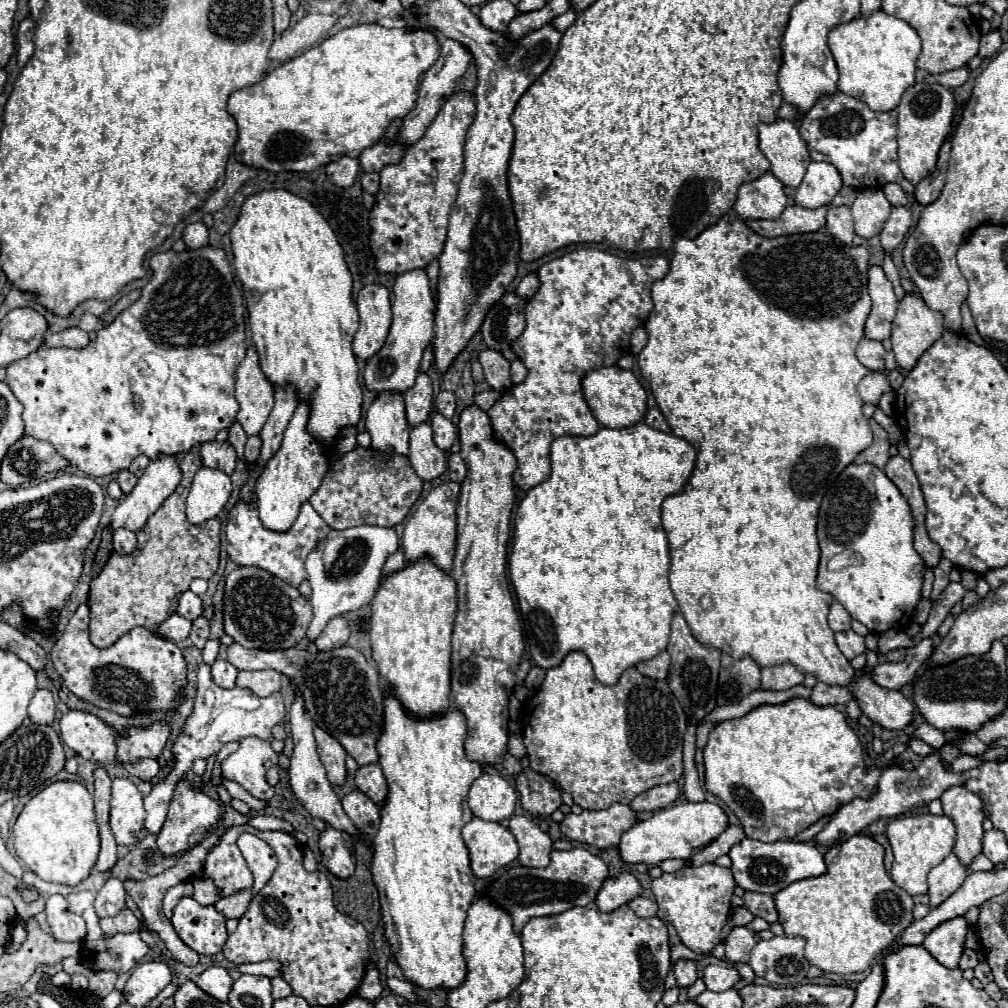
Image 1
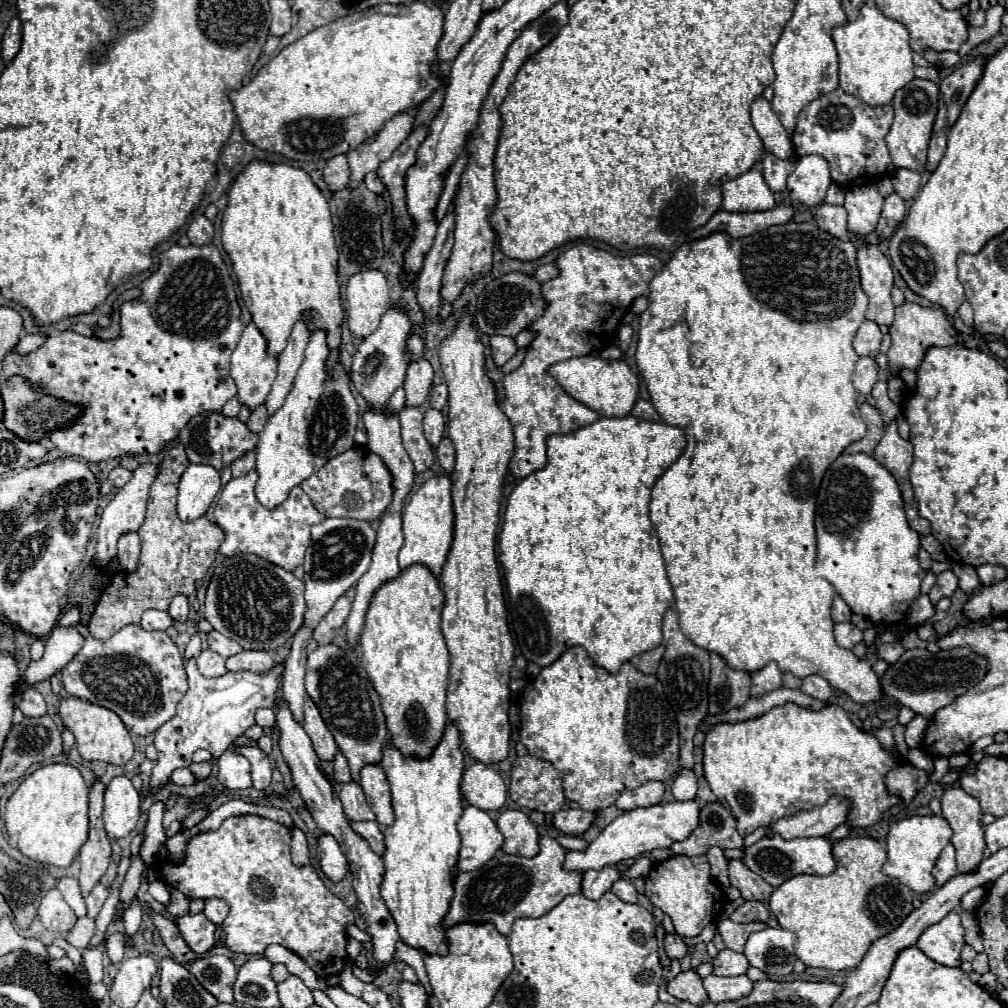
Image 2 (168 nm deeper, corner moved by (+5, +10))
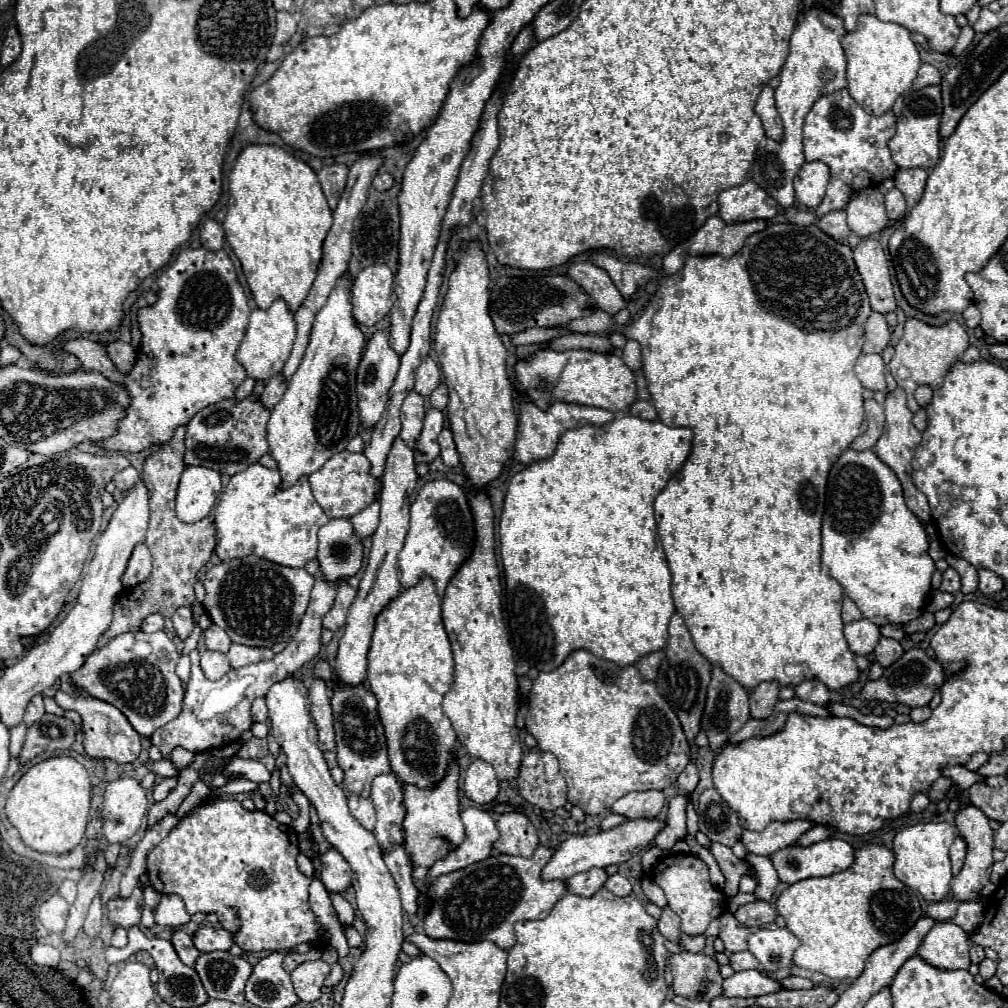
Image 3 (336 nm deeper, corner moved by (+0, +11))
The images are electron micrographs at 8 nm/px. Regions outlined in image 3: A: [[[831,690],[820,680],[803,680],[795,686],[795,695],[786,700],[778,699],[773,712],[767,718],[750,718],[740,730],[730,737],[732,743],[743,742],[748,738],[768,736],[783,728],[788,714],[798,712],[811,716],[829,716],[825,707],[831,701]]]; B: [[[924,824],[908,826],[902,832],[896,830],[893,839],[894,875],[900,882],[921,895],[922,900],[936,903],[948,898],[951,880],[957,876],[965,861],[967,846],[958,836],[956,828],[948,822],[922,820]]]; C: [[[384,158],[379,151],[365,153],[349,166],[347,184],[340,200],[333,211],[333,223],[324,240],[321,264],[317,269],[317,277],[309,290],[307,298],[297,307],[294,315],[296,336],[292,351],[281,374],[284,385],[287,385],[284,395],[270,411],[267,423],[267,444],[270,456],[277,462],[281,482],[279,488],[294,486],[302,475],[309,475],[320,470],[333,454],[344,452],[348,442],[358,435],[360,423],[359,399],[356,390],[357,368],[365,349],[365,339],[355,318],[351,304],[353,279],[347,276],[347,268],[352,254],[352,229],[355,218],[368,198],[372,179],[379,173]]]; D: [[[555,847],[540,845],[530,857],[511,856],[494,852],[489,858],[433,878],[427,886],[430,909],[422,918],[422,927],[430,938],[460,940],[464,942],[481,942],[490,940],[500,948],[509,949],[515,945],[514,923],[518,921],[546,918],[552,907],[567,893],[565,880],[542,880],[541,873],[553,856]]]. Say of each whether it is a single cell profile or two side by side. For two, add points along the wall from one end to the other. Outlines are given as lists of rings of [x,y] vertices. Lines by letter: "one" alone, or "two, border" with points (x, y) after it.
A: two, border (795, 695), (810, 701), (824, 707)
B: two, border (958, 836), (951, 843), (948, 851), (950, 870), (953, 875)
C: two, border (345, 274), (337, 281), (322, 307), (315, 314), (303, 356), (289, 382), (286, 384)
D: one

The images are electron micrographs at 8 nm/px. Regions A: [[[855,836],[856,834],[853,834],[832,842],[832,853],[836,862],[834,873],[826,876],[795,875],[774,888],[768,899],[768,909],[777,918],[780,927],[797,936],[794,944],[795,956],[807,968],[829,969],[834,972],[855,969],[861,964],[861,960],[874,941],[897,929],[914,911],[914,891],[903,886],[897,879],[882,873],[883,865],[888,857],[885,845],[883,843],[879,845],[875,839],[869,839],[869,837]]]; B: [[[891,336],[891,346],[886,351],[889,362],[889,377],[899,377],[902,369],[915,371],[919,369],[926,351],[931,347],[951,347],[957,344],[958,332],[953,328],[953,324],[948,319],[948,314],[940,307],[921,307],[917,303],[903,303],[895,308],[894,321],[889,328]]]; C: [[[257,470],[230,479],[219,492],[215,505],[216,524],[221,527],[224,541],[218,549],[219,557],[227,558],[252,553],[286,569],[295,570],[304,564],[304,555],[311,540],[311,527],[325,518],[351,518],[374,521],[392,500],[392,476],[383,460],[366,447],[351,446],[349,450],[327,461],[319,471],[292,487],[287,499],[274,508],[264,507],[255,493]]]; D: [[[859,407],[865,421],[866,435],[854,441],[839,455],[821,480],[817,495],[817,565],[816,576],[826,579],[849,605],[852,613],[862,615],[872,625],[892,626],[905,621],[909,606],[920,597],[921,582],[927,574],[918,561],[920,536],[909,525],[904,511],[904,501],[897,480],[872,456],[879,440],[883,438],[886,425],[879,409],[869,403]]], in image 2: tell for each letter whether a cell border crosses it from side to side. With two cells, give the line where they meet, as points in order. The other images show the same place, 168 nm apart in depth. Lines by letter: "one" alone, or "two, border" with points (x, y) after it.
A: one
B: one
C: two, border (300, 485), (300, 488), (312, 504), (326, 517)
D: two, border (844, 453), (864, 452), (871, 455)

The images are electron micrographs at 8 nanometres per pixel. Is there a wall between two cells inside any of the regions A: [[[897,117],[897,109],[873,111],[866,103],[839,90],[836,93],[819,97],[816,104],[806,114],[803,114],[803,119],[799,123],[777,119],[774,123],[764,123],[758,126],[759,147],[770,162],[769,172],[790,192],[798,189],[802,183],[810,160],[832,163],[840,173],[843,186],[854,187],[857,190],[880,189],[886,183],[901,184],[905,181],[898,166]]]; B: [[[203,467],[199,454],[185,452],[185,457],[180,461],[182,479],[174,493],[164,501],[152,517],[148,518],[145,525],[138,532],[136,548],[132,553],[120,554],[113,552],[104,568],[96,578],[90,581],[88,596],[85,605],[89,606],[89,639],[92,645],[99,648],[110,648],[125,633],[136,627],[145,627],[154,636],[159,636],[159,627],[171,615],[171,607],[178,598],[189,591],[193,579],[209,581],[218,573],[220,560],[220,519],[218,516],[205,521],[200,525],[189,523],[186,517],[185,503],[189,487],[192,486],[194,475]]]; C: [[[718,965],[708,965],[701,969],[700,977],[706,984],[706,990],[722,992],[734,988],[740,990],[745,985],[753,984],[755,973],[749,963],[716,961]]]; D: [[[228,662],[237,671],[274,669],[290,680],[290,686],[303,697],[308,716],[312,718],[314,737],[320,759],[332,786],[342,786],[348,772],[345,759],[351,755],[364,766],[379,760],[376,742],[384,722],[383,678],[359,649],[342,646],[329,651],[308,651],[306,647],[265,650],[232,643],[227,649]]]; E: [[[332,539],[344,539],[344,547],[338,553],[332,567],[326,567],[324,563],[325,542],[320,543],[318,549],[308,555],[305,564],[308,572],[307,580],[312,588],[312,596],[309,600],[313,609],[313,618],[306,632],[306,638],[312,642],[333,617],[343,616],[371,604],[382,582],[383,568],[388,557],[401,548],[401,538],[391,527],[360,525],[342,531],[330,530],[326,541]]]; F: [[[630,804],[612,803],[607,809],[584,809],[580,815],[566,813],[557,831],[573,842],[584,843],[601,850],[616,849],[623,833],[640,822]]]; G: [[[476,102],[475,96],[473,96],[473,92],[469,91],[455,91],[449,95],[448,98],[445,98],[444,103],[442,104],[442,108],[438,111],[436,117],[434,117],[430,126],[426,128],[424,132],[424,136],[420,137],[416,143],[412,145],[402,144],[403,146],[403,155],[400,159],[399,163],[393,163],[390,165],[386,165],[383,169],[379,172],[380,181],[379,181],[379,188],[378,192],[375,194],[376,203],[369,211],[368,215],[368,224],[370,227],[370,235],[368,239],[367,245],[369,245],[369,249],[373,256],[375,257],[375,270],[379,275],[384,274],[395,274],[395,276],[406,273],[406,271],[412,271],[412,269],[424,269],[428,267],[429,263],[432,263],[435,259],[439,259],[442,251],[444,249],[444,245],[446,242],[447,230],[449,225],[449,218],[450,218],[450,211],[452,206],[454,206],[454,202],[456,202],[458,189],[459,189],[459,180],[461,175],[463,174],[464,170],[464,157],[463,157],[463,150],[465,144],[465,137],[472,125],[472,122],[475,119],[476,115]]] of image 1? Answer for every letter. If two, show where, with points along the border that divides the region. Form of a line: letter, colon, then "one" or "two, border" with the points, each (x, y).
A: two, border (798, 123), (799, 135), (805, 142), (811, 159)
B: one
C: two, border (729, 963), (740, 976), (740, 980), (732, 987)
D: two, border (315, 726), (317, 725), (329, 733), (347, 754)
E: one
F: one
G: one

